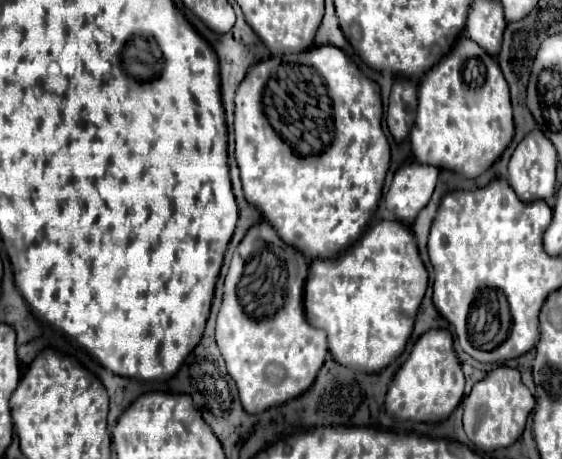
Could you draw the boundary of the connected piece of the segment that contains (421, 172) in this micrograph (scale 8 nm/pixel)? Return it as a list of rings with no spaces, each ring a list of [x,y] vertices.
[[[407,161],[403,163],[389,187],[389,193],[385,197],[385,205],[393,215],[405,223],[411,225],[417,213],[427,205],[431,199],[431,193],[437,183],[439,169],[433,165],[425,165],[419,161]]]

